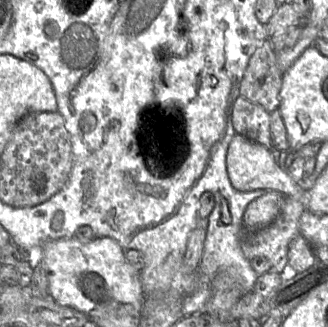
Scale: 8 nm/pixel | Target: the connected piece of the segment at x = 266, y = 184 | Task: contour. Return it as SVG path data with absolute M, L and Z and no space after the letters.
M235 134L228 146L226 156L227 175L232 186L240 192L266 189L303 202L308 209L308 192L294 181L288 171L276 164L269 149L248 138Z

